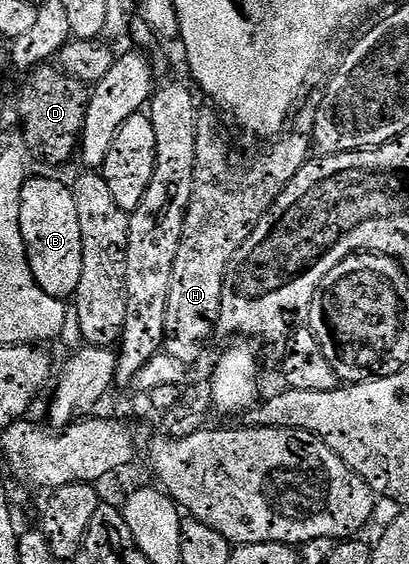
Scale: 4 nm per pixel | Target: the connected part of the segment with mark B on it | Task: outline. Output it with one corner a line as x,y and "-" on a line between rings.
30,176
22,185
21,229
23,242
28,250
31,272
41,289
58,299
72,298
81,283
81,273
84,272
84,242
81,241
81,223
74,190
57,179

